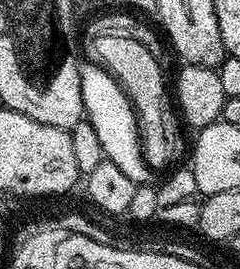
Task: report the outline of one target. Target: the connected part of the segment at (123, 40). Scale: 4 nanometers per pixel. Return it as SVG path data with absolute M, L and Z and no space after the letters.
M91 36L88 43L83 43L82 50L86 53L87 61L94 62L109 74L110 77L124 90L124 94L132 103L133 112L136 114L137 131L140 134L140 148L145 161L152 171L167 171L173 165L172 161L180 154L180 126L182 119L177 107L168 103L170 86L164 83L164 70L161 59L157 58L153 50L146 48L146 44L138 44L138 40L130 40L130 36Z

